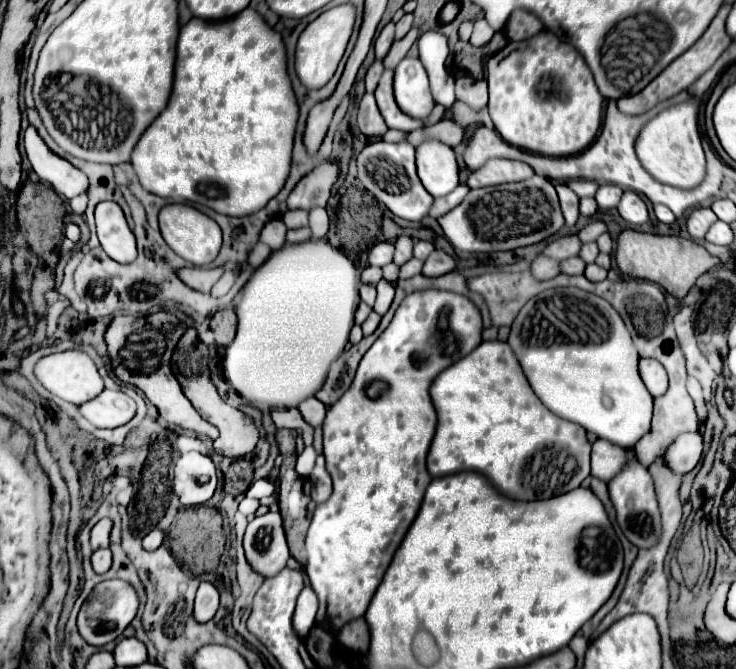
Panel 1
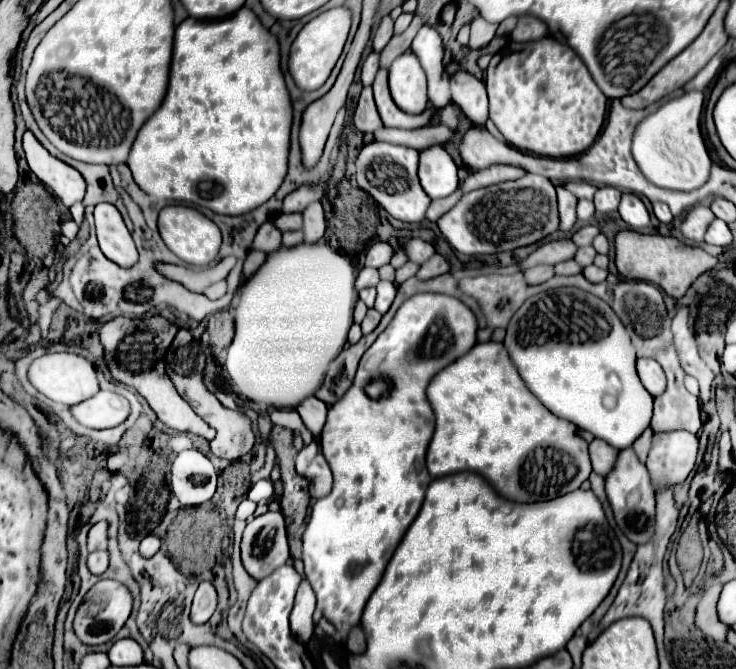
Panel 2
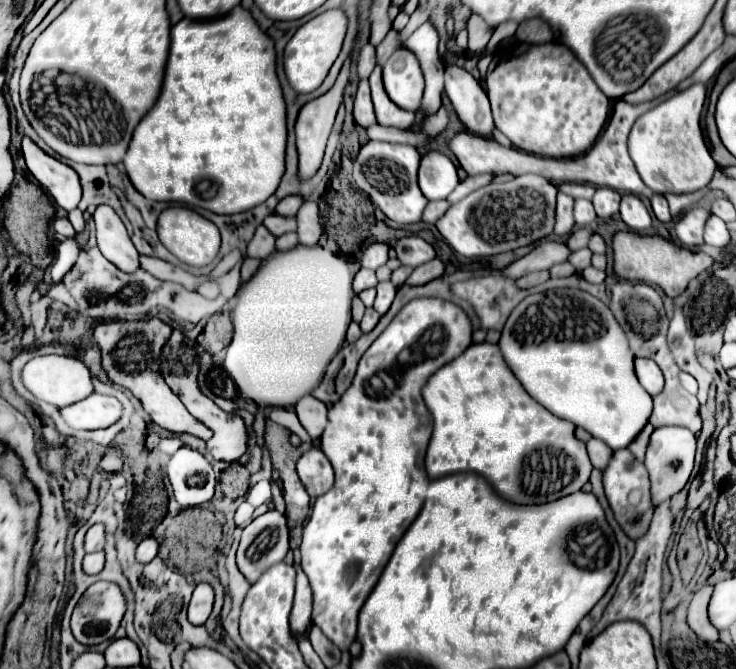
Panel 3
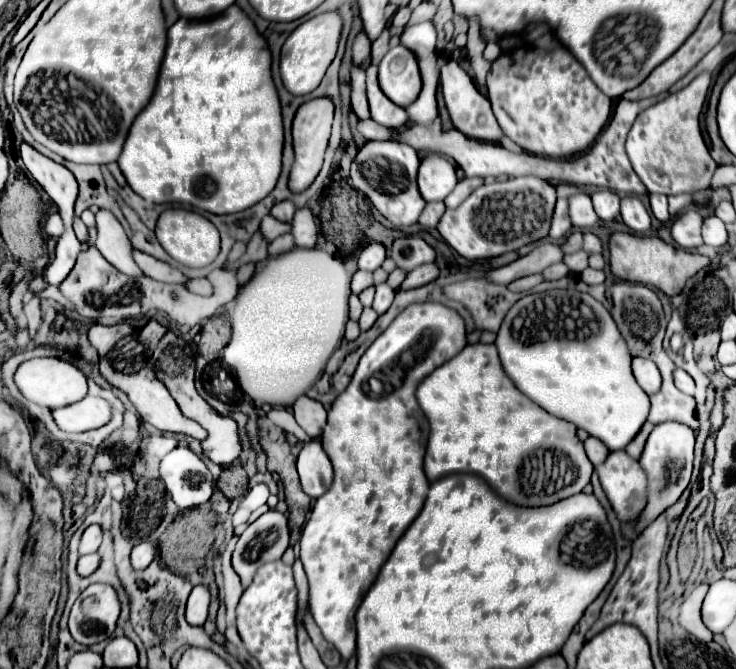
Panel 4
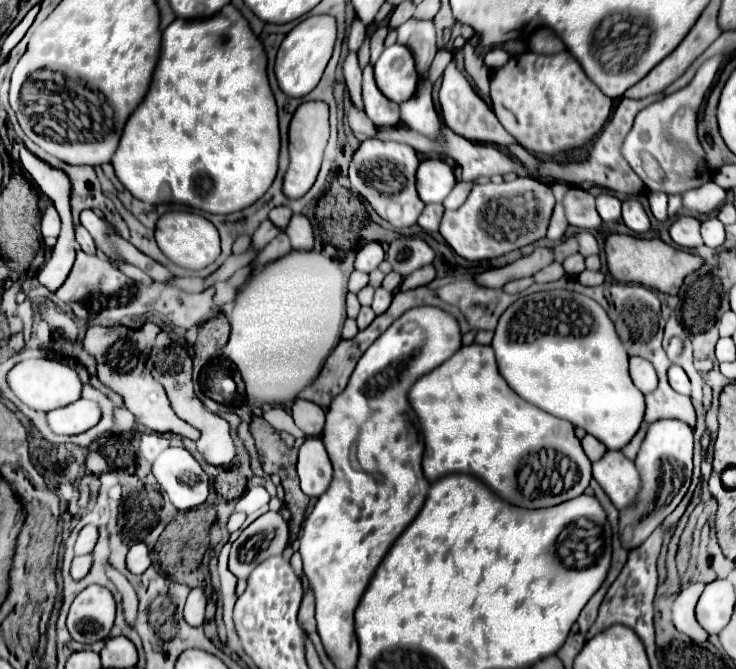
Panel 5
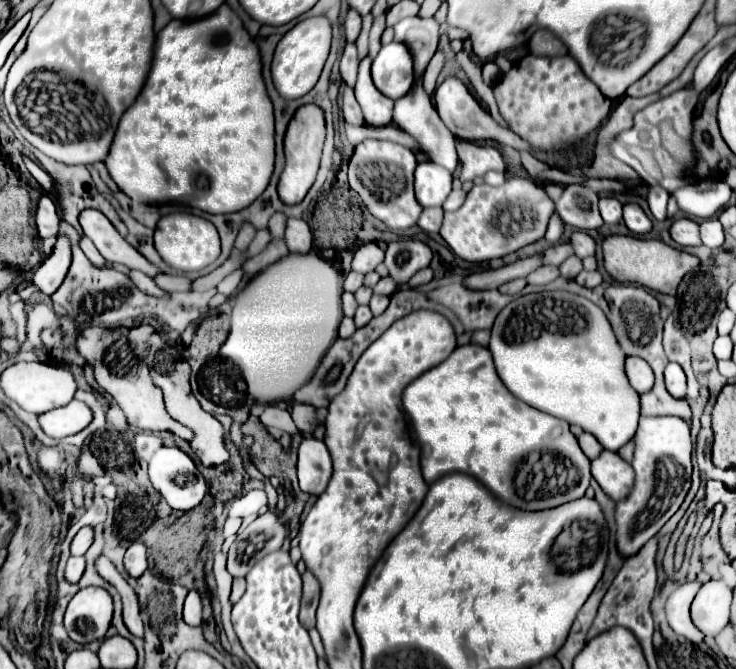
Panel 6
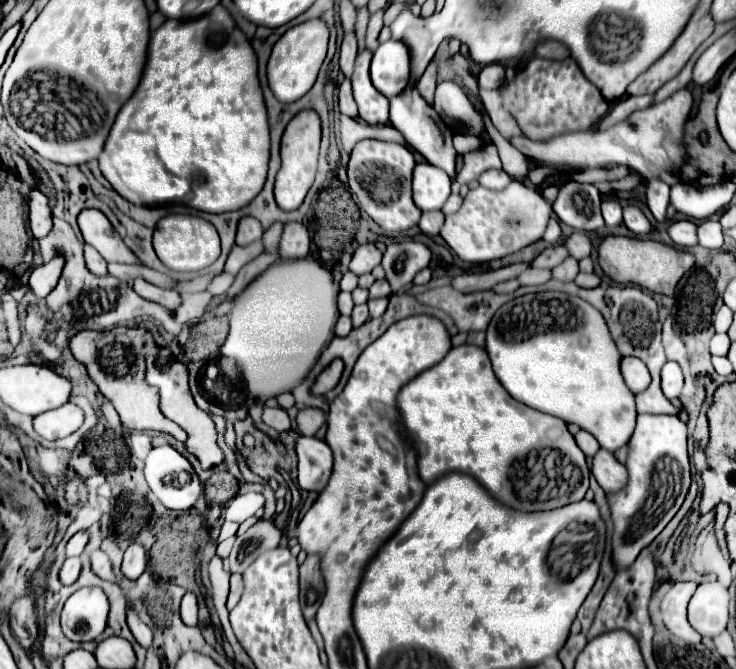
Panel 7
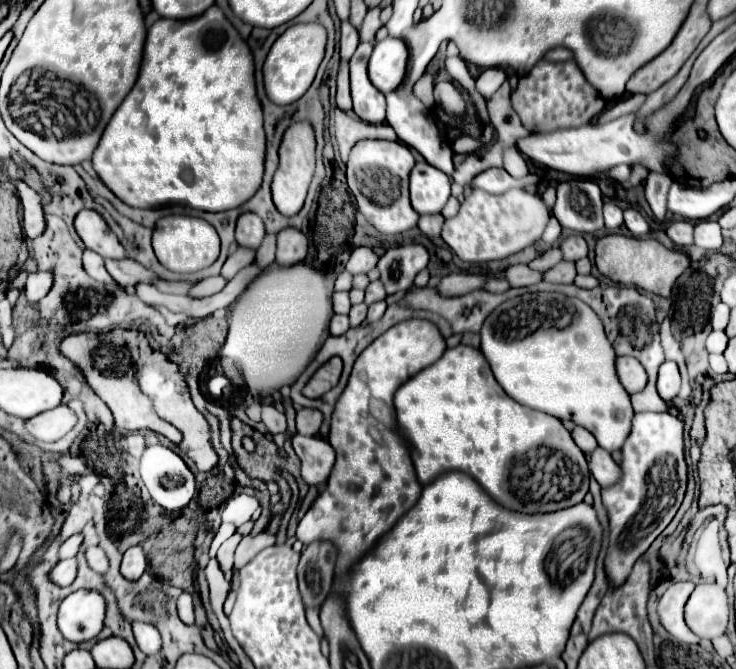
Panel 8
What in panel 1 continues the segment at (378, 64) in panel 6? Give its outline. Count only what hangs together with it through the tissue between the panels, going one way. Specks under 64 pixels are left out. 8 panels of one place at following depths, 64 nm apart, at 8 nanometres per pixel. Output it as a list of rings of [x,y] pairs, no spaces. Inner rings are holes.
[[[406,56],[394,76],[394,96],[404,114],[416,120],[426,120],[434,110],[434,98],[430,94],[428,76],[418,58]]]

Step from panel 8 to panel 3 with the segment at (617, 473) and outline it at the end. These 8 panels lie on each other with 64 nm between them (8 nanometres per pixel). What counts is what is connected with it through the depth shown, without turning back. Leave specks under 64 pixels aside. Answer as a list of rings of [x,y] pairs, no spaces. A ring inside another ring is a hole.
[[[616,450],[608,468],[604,470],[604,490],[614,512],[616,522],[626,532],[628,538],[638,540],[648,532],[652,520],[652,500],[650,500],[650,480],[642,462],[638,462],[630,450]]]

